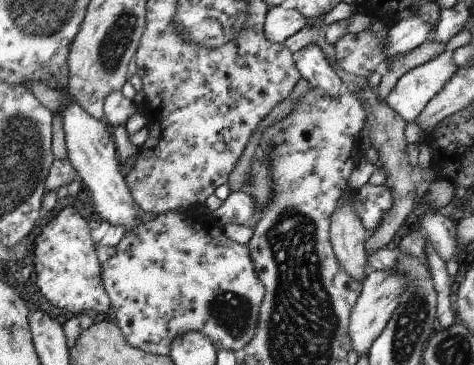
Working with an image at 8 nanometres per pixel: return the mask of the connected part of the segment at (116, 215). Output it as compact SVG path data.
M70 97L69 103L59 112L62 128L65 132L67 158L76 169L77 176L90 190L95 210L100 218L111 225L124 226L125 232L138 223L138 216L143 213L132 198L131 190L125 181L124 171L119 164L117 146L112 133L108 131L105 120L95 119Z

